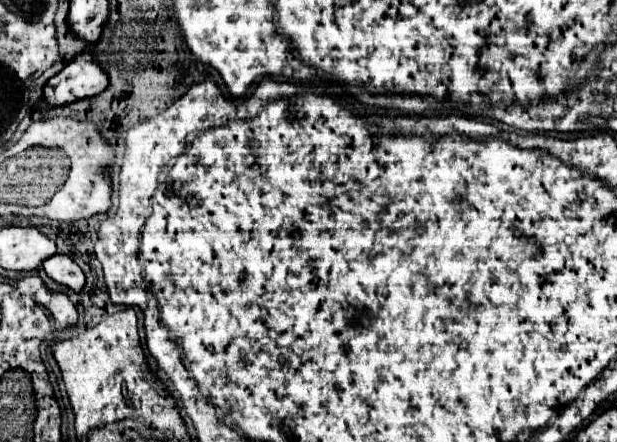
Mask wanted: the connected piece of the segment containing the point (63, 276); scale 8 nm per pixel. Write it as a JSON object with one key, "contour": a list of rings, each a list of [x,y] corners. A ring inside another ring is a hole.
{"contour":[[[53,255],[51,259],[45,259],[43,263],[45,273],[55,279],[57,283],[73,289],[73,291],[81,291],[85,285],[85,275],[79,269],[79,265],[67,257],[67,255]]]}

